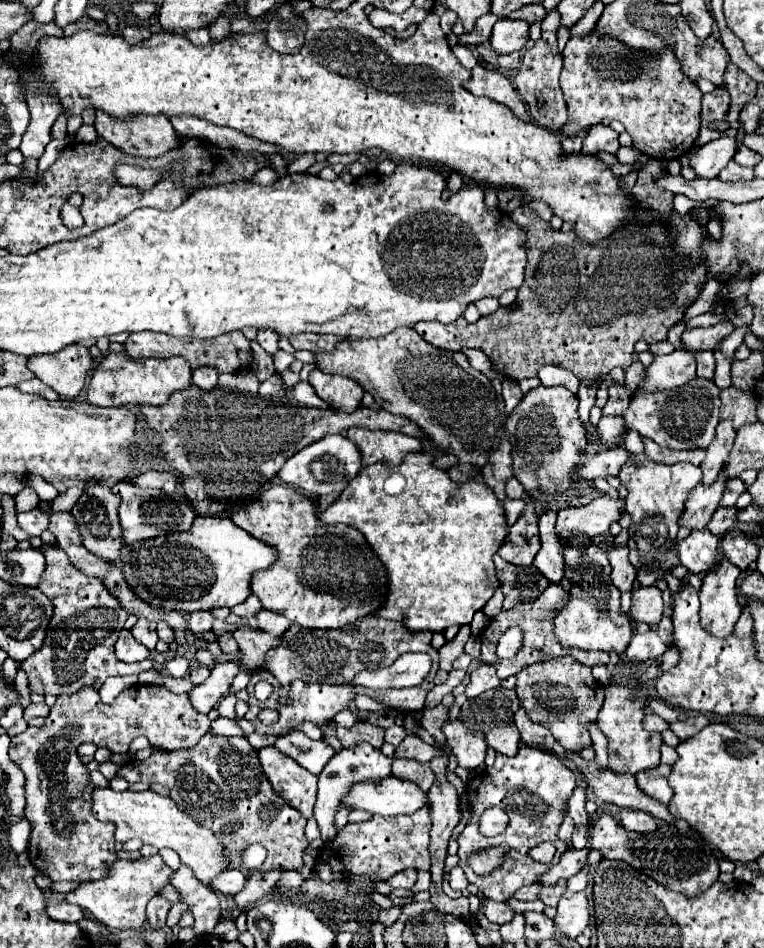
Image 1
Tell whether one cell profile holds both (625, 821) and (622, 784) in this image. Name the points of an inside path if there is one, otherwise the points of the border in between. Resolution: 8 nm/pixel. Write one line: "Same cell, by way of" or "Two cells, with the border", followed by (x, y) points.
Two cells, with the border (618, 810), (626, 808), (632, 810), (641, 810), (642, 812), (647, 812), (648, 814), (651, 814), (658, 822)

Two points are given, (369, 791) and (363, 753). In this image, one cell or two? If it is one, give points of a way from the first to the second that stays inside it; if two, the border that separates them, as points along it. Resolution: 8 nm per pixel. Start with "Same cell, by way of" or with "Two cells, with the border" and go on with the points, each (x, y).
Two cells, with the border (341, 804), (345, 793), (351, 791), (357, 783), (364, 783), (366, 780), (382, 781), (384, 778), (392, 776)

